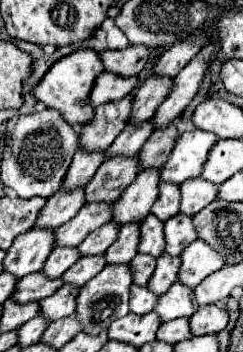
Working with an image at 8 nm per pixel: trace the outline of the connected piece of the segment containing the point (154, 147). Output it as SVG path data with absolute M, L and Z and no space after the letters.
M175 118L175 122L171 126L165 126L163 130L155 130L151 134L151 138L143 144L143 148L137 156L141 162L141 168L155 168L155 166L163 166L163 162L167 162L167 158L175 146L175 138L179 138L179 132L175 130L177 122L179 122L179 118Z

